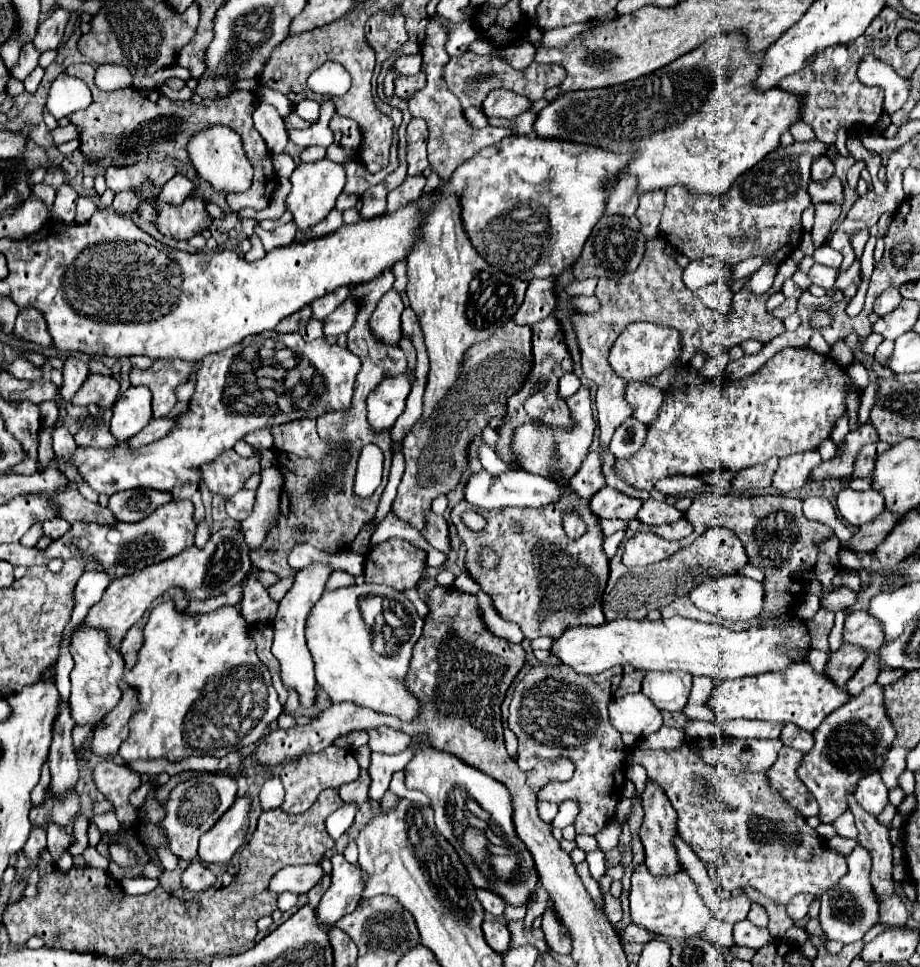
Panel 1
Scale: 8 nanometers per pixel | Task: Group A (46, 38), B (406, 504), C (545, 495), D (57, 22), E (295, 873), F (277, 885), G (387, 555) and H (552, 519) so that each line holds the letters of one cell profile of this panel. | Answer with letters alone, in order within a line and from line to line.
A D
B
C
E F
G
H

